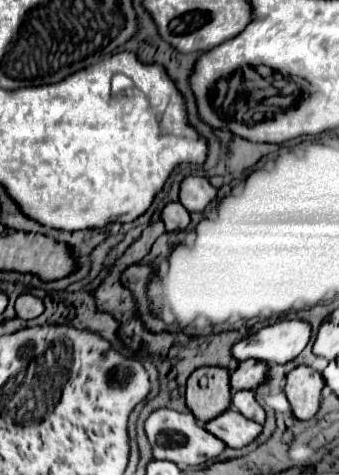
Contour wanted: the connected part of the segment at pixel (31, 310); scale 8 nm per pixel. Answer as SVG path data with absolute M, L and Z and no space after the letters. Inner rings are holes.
M20 294L16 298L16 314L24 320L30 320L30 318L36 318L44 312L44 302L42 298L34 296L34 294Z

